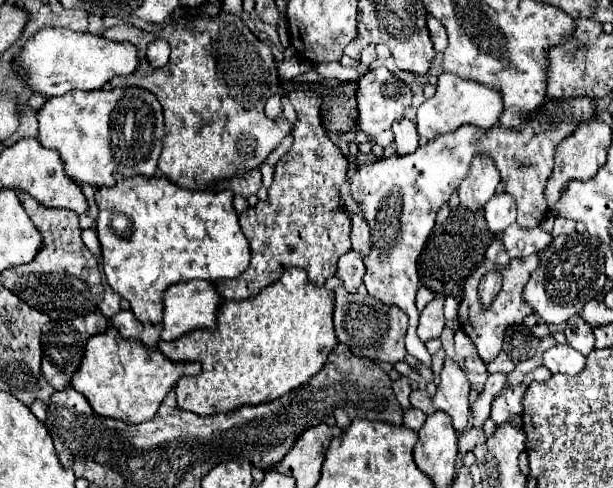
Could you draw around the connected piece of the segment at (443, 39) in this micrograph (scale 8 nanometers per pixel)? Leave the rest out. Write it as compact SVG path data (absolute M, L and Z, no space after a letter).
M429 16L427 18L427 28L429 28L429 34L431 34L431 40L433 40L433 46L435 46L437 54L445 52L445 48L447 48L447 30L445 30L445 26L437 18Z

